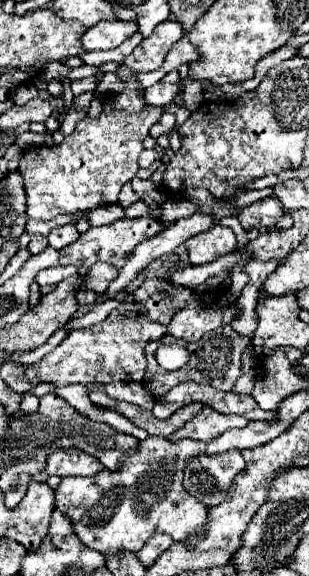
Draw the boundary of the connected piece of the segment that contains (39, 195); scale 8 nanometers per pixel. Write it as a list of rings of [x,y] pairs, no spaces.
[[[165,20],[163,24],[159,24],[153,34],[149,38],[145,38],[119,66],[117,74],[119,78],[127,84],[125,90],[117,92],[117,94],[109,94],[107,98],[103,98],[103,112],[99,114],[99,118],[91,120],[85,118],[77,124],[75,132],[69,134],[59,146],[35,146],[23,152],[21,162],[19,162],[19,172],[23,176],[23,184],[25,184],[25,194],[27,194],[27,216],[29,218],[41,218],[41,220],[49,220],[55,218],[59,214],[71,214],[77,210],[87,210],[87,208],[97,208],[103,204],[115,204],[117,196],[123,188],[125,182],[131,182],[133,176],[137,174],[139,166],[137,166],[137,158],[139,152],[143,150],[143,138],[149,134],[149,128],[161,118],[163,108],[161,106],[149,106],[143,100],[143,92],[145,88],[141,86],[141,82],[137,80],[139,72],[153,72],[157,70],[167,52],[171,50],[171,46],[183,36],[183,28],[179,22],[175,20]]]

